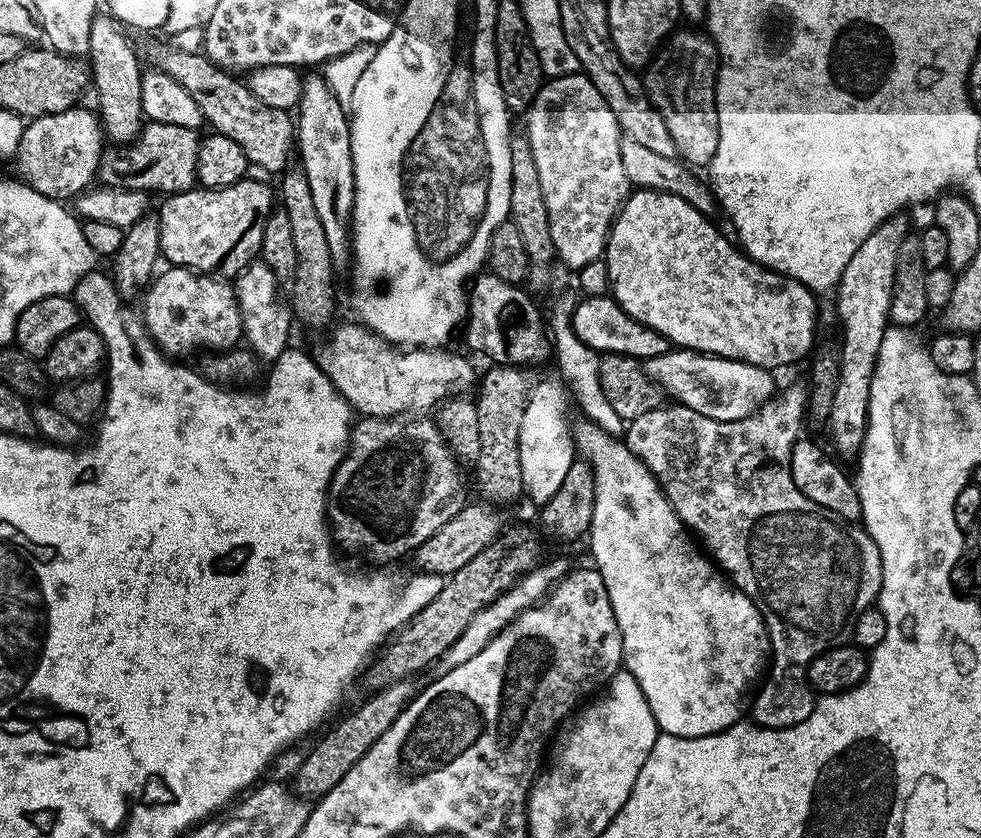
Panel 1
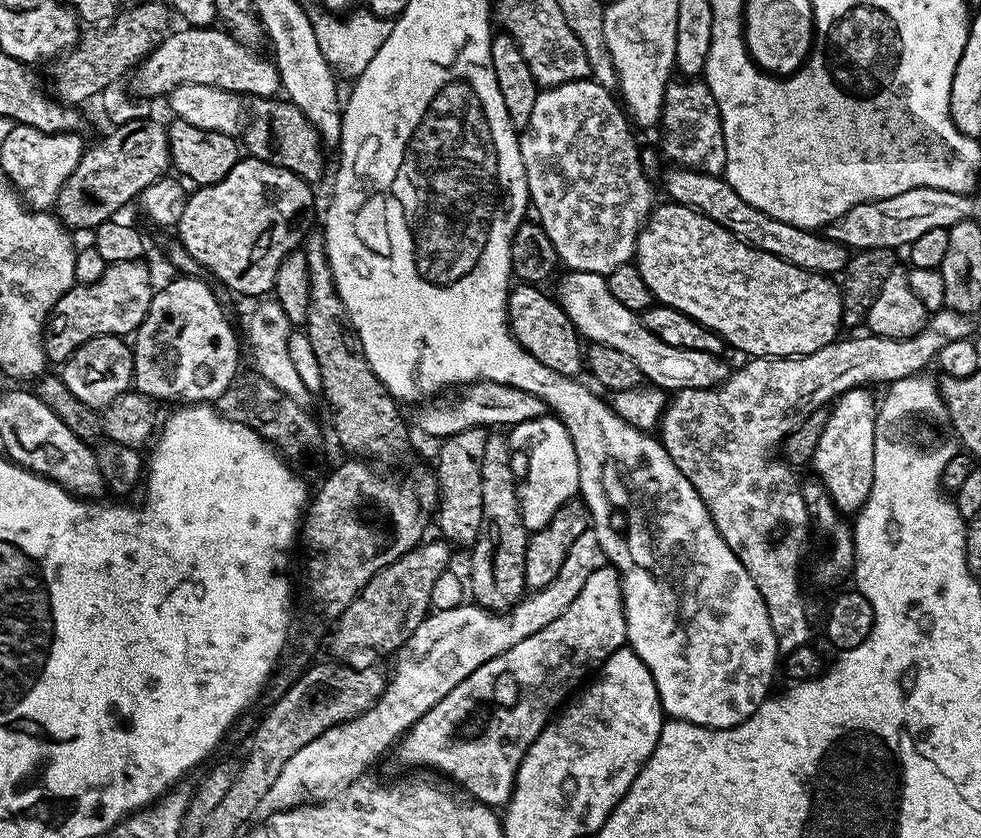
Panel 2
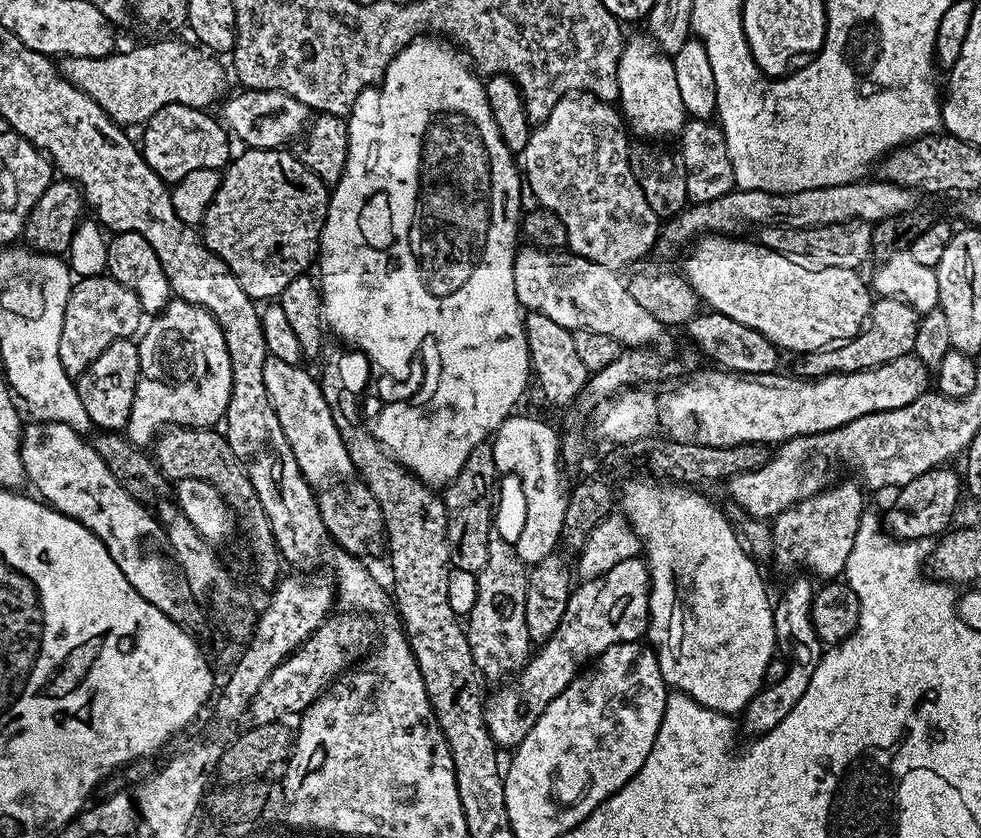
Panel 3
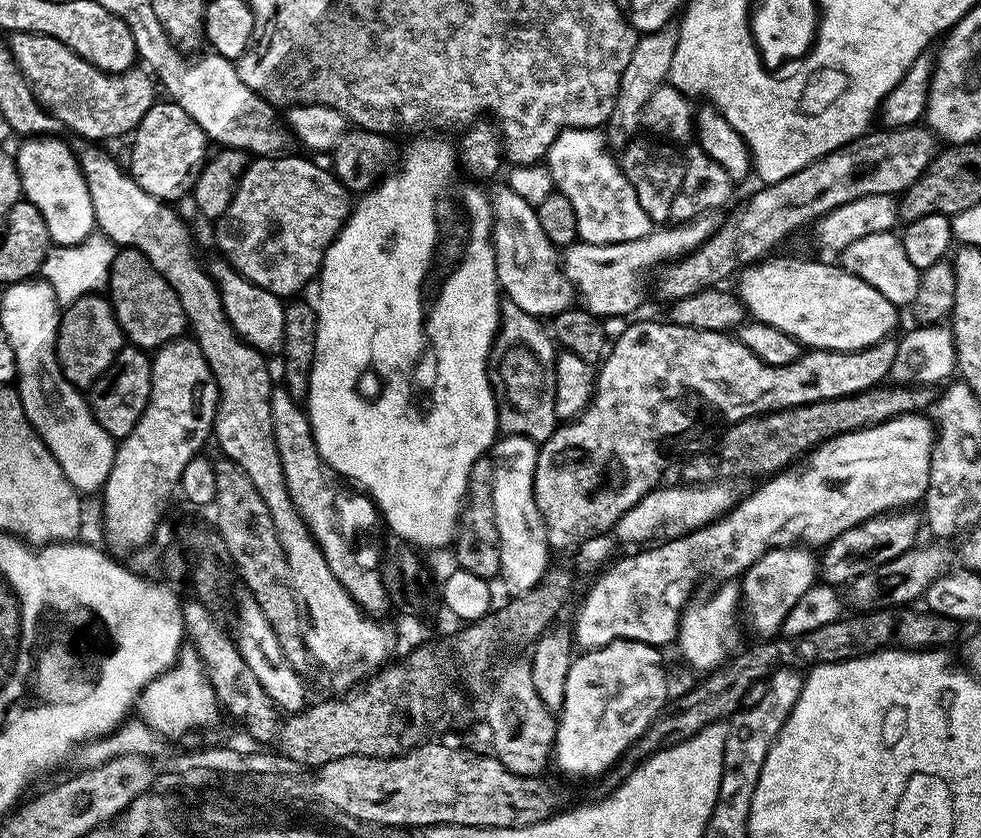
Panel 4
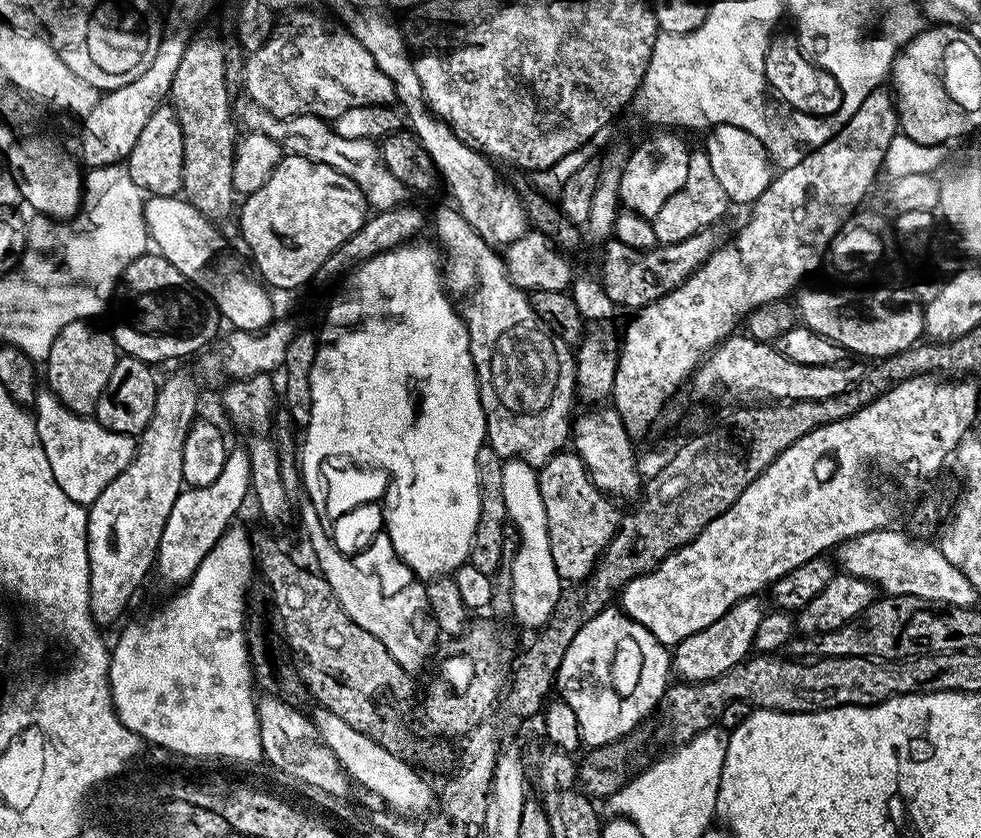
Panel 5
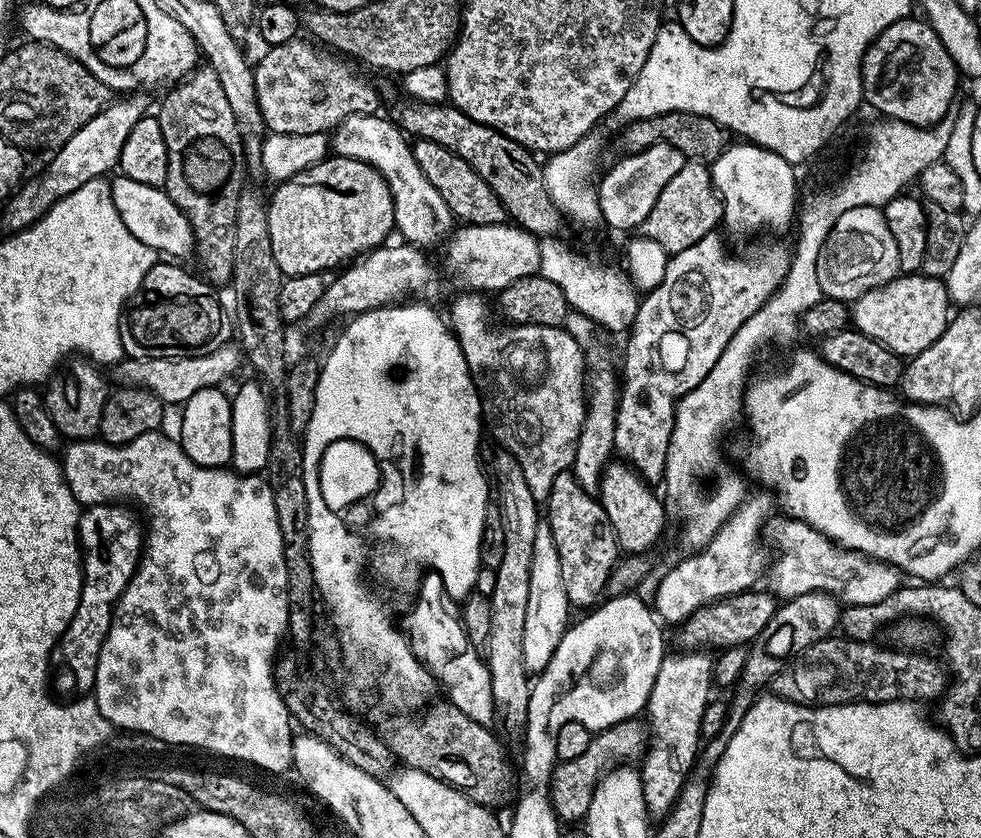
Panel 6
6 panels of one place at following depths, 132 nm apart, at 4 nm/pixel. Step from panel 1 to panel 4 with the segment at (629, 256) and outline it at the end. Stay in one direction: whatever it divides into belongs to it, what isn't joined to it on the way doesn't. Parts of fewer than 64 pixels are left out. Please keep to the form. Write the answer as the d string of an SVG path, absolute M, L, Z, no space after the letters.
M773 255L767 262L757 262L739 273L738 295L751 319L761 320L764 324L790 334L808 350L857 352L874 346L880 340L887 340L893 335L898 308L888 301L886 294L878 294L874 286L862 282L862 278L850 274L845 268L840 267L839 263L823 264L820 260L775 256Z

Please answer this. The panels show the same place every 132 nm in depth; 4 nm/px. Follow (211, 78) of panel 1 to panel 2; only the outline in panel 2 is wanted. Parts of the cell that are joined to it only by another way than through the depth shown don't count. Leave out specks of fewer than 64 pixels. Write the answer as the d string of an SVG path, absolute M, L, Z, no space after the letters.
M256 98L251 103L246 123L242 128L242 144L247 155L258 160L265 160L266 163L274 166L282 166L286 170L298 174L298 178L309 182L317 182L316 180L322 179L326 148L320 139L318 130L308 121L306 114L302 114L302 110L298 110L298 106L294 106L292 101L287 98Z

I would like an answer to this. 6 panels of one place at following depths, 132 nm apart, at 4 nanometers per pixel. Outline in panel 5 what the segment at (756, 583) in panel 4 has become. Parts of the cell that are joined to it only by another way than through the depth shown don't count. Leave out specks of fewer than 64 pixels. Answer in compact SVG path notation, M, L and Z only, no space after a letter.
M747 596L740 600L718 622L710 622L706 630L698 630L698 634L690 634L681 644L675 645L670 656L670 668L676 672L681 681L690 684L700 684L704 680L716 680L726 670L730 670L735 664L740 664L748 659L753 651L752 639L758 630L758 622L762 622L766 611L765 605L759 604L756 596Z

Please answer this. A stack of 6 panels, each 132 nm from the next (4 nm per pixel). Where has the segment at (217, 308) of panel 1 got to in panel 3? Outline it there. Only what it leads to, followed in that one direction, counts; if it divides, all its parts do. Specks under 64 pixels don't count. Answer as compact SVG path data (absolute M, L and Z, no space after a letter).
M173 298L153 320L138 340L140 377L126 429L128 441L137 446L151 445L165 426L219 425L228 410L232 389L226 338L206 309Z

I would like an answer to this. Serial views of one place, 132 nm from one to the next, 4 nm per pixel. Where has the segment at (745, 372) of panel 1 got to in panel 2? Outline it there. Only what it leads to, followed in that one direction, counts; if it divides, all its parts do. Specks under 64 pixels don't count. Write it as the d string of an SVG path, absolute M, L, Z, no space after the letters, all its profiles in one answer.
M593 272L563 273L560 280L558 299L564 313L574 322L576 331L585 341L593 344L614 346L614 350L622 350L635 362L641 377L649 385L656 385L665 390L682 388L719 388L730 375L730 368L723 364L723 359L714 354L706 354L702 350L682 350L678 346L666 346L662 338L650 334L646 330L643 319L631 312L614 294L610 294L607 279Z

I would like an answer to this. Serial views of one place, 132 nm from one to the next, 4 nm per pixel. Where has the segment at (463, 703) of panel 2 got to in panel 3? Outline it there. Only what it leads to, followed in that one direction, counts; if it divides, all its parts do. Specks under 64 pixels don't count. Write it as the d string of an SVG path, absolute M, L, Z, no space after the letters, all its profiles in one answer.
M637 558L618 562L610 570L606 570L598 578L583 581L568 597L566 614L562 614L562 622L558 622L558 630L542 645L535 649L534 655L524 665L522 671L515 677L516 689L500 696L497 700L489 699L486 704L486 719L488 721L488 733L492 741L501 749L515 749L530 734L534 722L540 719L540 715L570 686L573 679L581 674L584 663L595 661L606 649L615 644L637 643L648 631L648 565L643 559Z

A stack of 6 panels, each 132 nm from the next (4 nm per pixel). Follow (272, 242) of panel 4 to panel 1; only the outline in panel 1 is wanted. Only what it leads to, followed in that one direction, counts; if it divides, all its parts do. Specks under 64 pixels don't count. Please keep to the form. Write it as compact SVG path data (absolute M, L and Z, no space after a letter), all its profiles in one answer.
M245 178L239 180L236 184L231 184L225 188L191 188L189 192L174 192L163 197L164 205L158 211L160 222L160 251L163 259L169 265L178 268L190 268L194 272L203 272L205 274L215 274L220 278L236 278L245 268L259 257L260 247L262 246L262 234L266 230L266 222L272 217L274 211L274 192L267 188L260 180Z

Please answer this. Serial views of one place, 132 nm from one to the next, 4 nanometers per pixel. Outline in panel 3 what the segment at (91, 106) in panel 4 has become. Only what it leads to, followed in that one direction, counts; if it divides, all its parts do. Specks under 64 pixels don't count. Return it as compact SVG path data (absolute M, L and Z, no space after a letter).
M156 40L153 44L140 44L129 52L113 51L110 56L65 56L58 67L74 87L94 98L115 124L143 126L167 104L207 109L208 104L225 95L224 68L216 61L219 59L189 44L180 40Z

